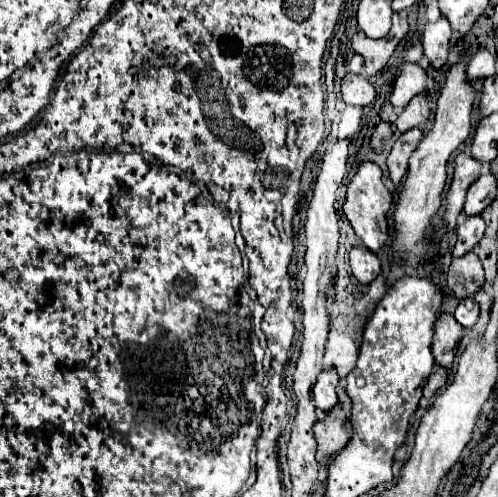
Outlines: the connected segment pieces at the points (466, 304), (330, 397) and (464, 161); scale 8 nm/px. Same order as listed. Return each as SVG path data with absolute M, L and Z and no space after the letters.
M471 297L463 299L463 301L457 305L457 309L455 309L455 319L457 319L463 327L473 327L475 321L477 321L477 317L479 317L479 305L477 305L477 301L471 299Z
M329 369L319 375L313 387L313 395L315 395L315 405L317 409L321 409L321 413L329 413L329 409L333 409L333 405L337 403L337 395L335 395L337 383L339 383L339 377L335 369Z
M459 153L453 161L453 181L449 185L447 197L445 197L445 223L447 229L455 229L457 215L463 211L465 193L469 185L479 177L481 163L469 157L467 153Z

